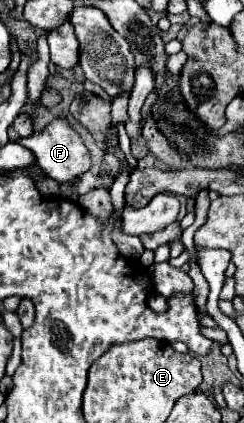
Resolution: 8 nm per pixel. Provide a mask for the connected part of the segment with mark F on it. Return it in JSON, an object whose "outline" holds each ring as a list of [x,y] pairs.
{"outline":[[[63,118],[53,120],[49,126],[45,126],[43,130],[35,132],[29,138],[19,138],[17,143],[23,144],[25,148],[29,148],[33,152],[33,156],[35,156],[37,166],[43,170],[43,174],[49,176],[49,178],[53,178],[59,184],[63,184],[63,182],[73,184],[81,174],[89,172],[89,168],[91,168],[89,150],[85,148],[81,136]]]}

